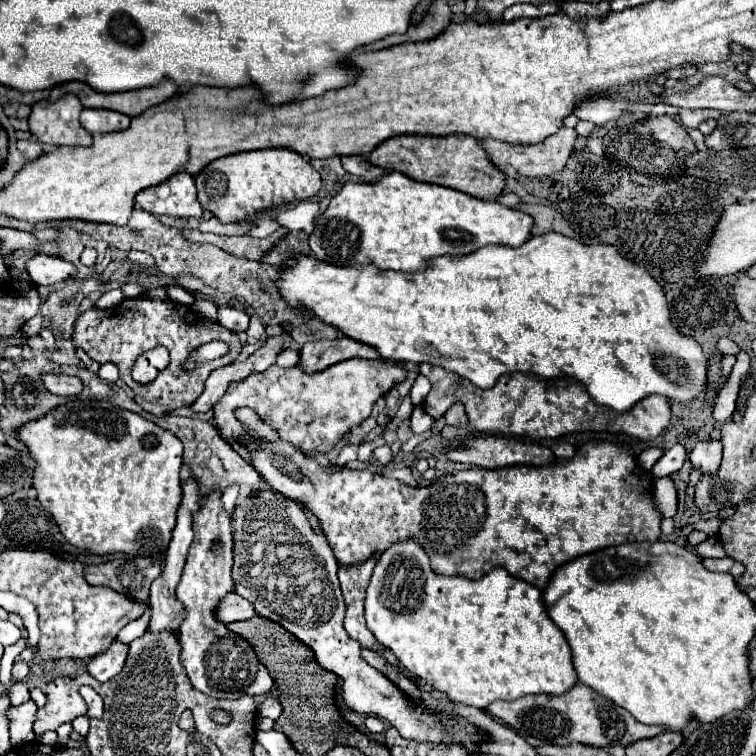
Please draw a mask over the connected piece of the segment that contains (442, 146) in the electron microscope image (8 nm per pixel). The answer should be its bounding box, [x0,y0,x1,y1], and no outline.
[368,136,506,200]

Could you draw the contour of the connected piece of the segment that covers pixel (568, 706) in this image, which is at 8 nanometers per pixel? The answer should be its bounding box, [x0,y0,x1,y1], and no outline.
[486,682,664,748]

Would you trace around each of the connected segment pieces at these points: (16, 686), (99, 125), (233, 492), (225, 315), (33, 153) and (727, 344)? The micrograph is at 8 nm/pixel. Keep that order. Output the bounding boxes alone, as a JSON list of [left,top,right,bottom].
[[8,682,30,706],[80,108,130,134],[222,484,240,512],[218,306,248,332],[18,140,44,160],[716,338,738,356]]

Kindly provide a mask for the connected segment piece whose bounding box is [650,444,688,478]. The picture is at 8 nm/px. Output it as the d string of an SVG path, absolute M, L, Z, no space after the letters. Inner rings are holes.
M674 444L672 448L668 448L666 452L664 452L664 456L652 466L652 474L656 476L656 478L664 478L664 476L670 476L670 474L674 474L674 472L678 472L682 466L684 466L684 462L686 462L686 448L682 446L682 444Z

